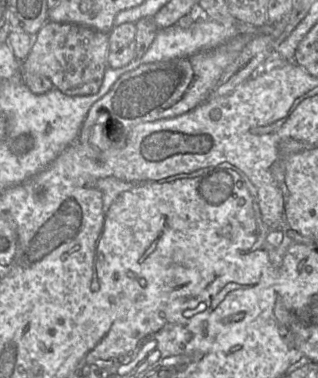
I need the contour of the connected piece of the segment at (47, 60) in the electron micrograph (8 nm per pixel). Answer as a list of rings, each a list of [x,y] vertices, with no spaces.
[[[49,20],[34,36],[31,50],[21,63],[23,74],[41,74],[66,95],[92,95],[99,91],[104,74],[109,68],[109,37],[95,29]]]

